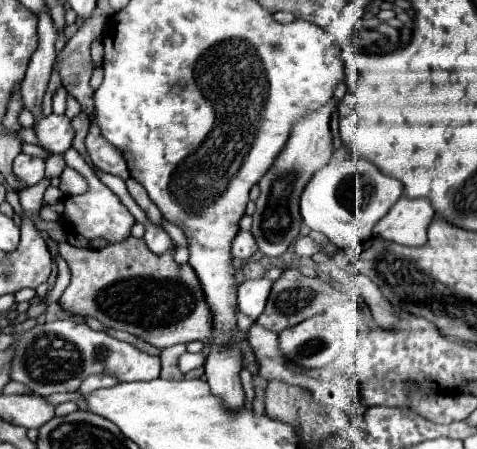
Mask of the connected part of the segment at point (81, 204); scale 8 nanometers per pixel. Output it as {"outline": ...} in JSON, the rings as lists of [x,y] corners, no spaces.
{"outline":[[[70,148],[66,154],[64,154],[64,160],[70,168],[78,170],[90,184],[88,192],[82,194],[82,196],[72,196],[72,198],[66,198],[66,210],[64,210],[64,216],[68,220],[68,226],[70,230],[82,234],[84,238],[88,240],[94,240],[94,238],[106,238],[108,242],[122,242],[130,236],[130,228],[132,228],[132,214],[126,210],[124,204],[120,204],[118,196],[114,196],[114,192],[110,192],[110,188],[106,188],[98,176],[94,174],[94,170],[86,164],[86,160],[74,150]]]}

